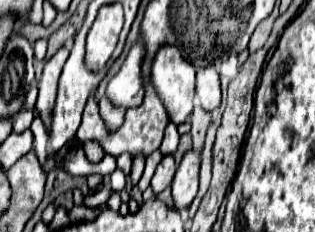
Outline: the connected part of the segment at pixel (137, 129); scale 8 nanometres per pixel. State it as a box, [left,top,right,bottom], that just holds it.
[76,80,170,158]

